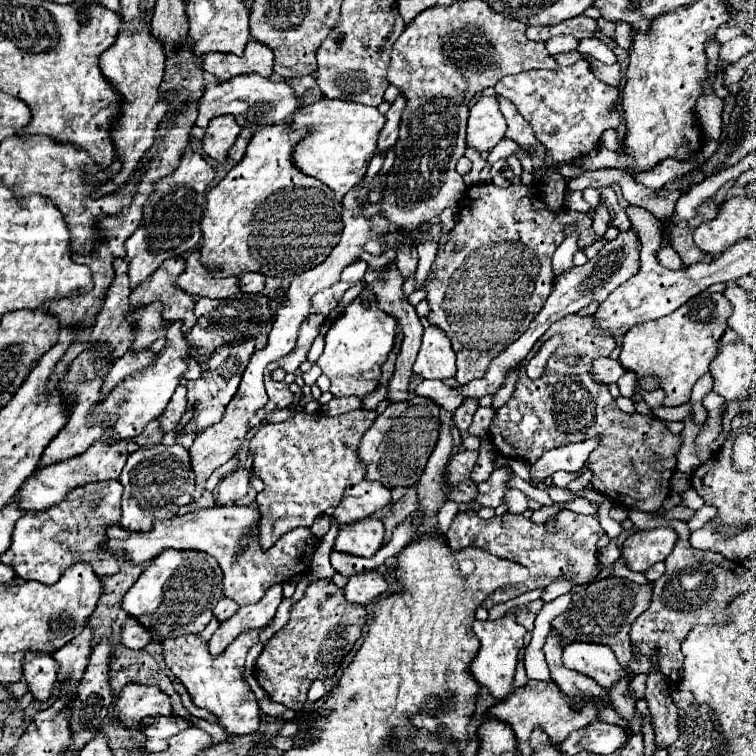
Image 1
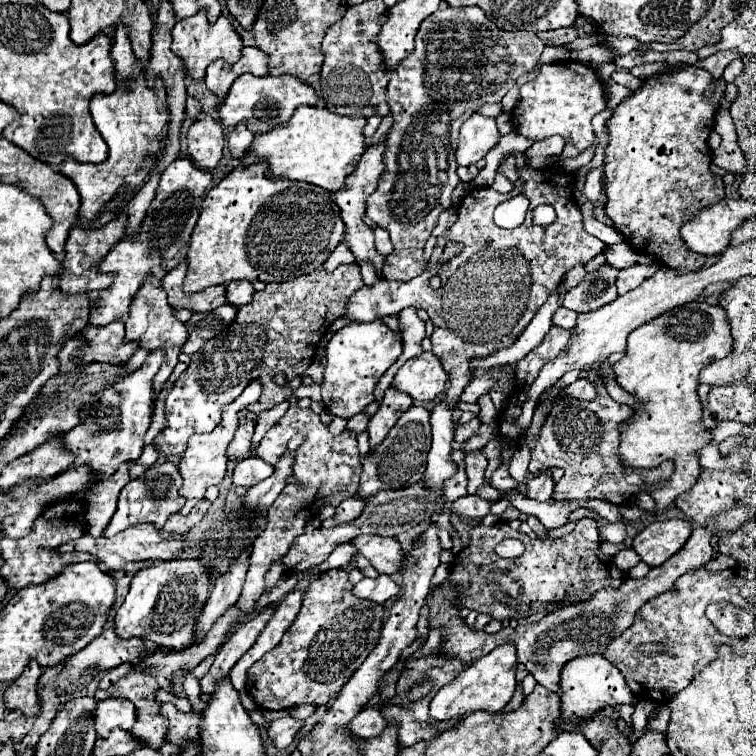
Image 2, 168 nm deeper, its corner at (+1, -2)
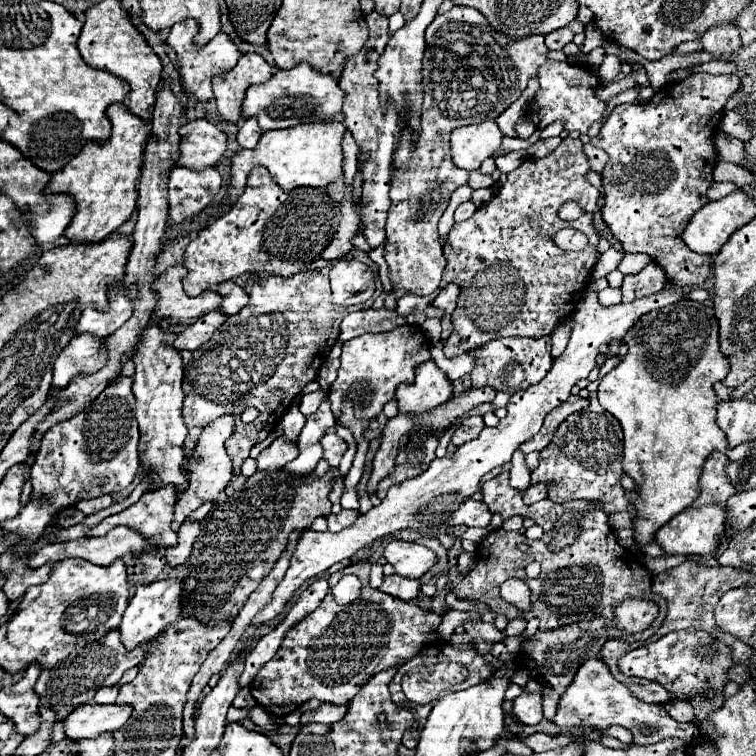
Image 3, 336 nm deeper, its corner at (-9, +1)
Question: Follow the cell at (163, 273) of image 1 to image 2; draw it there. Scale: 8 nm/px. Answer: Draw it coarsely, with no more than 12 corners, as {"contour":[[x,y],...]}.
{"contour":[[155,274],[125,314],[125,342],[165,352],[153,390],[169,380],[187,328]]}

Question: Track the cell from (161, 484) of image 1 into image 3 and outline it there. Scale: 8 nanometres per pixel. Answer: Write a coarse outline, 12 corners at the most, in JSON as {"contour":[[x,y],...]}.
{"contour":[[171,485],[149,489],[87,535],[127,525],[157,547],[177,543],[171,527],[177,501]]}

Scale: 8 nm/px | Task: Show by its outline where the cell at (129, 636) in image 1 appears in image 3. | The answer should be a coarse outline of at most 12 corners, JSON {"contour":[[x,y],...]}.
{"contour":[[119,631],[43,669],[43,703],[83,705],[139,665]]}

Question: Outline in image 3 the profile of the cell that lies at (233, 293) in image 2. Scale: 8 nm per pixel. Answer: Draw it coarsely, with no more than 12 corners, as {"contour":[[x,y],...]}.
{"contour":[[233,281],[215,291],[223,297],[221,311],[233,315],[249,301],[247,291]]}

